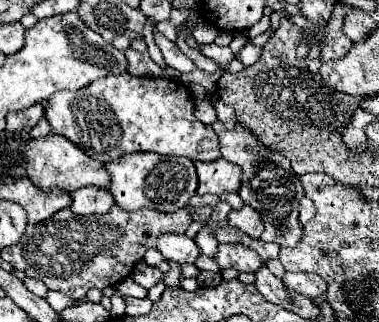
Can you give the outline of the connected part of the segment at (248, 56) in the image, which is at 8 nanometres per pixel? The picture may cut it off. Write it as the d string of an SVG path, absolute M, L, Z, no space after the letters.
M251 41L239 51L239 59L243 61L243 65L245 67L249 67L249 65L253 65L253 63L257 63L257 59L261 57L261 47L257 47L257 45L253 45Z

